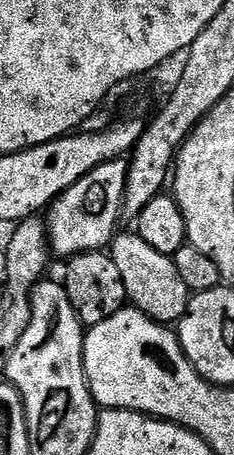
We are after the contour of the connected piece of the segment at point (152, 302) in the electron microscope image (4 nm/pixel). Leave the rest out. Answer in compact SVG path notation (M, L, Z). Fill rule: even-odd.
M135 232L118 233L111 243L111 253L119 276L123 276L123 288L126 299L136 309L142 310L148 318L154 318L162 324L176 324L187 312L191 291L179 276L170 255L155 252L147 240Z

